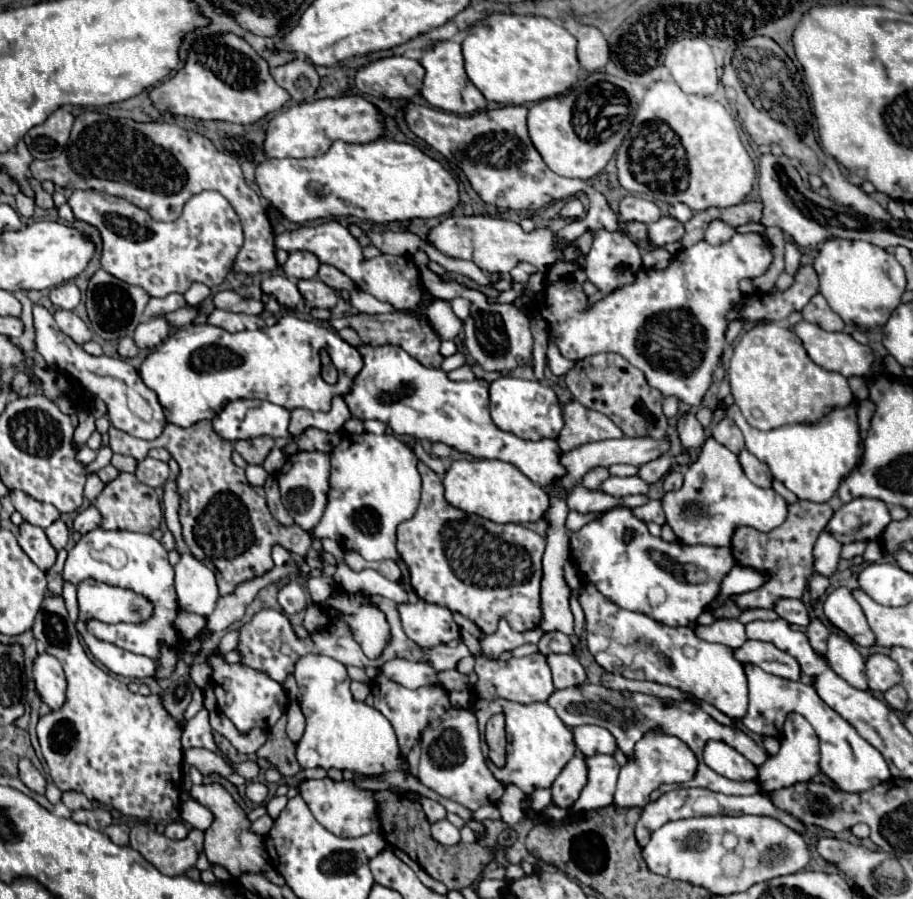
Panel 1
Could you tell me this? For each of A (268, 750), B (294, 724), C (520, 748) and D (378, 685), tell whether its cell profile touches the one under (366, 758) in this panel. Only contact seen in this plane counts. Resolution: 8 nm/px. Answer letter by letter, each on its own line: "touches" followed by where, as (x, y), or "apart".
A: touches (296, 758)
B: touches (303, 719)
C: apart
D: touches (392, 728)

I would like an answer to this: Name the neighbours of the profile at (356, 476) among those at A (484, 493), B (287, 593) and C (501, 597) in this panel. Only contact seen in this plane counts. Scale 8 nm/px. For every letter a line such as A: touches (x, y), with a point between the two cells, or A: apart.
A: apart
B: apart
C: touches (413, 514)

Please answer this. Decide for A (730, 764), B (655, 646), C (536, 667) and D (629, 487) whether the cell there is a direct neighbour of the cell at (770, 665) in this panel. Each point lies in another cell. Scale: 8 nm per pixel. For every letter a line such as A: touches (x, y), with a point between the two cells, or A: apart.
A: apart
B: touches (736, 658)
C: apart
D: apart

